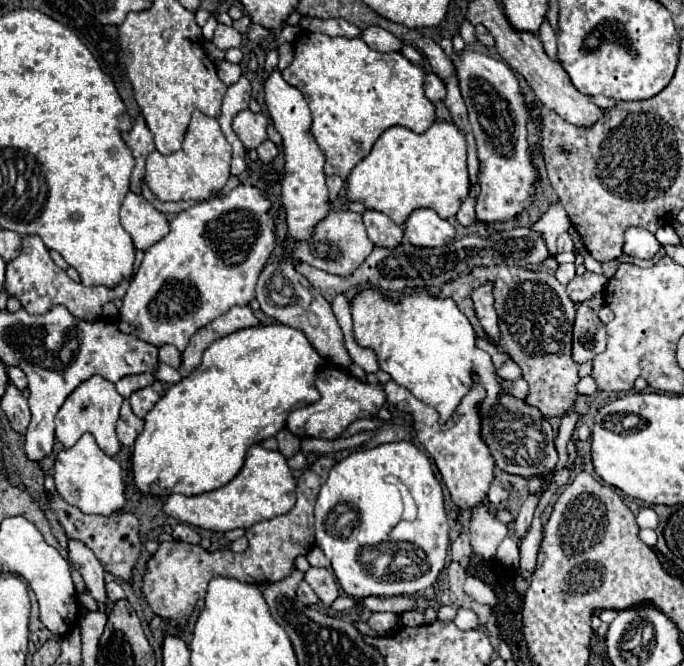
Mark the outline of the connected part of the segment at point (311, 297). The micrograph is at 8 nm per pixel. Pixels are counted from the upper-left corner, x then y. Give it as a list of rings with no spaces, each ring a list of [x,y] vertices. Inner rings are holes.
[[[290,261],[268,263],[262,269],[262,273],[258,277],[258,285],[256,285],[256,299],[260,303],[260,309],[268,317],[272,317],[278,323],[284,323],[288,327],[300,329],[322,357],[332,359],[332,363],[336,363],[338,367],[350,365],[350,357],[344,347],[342,331],[340,331],[340,325],[332,313],[330,303],[308,283],[306,277],[302,277],[294,269],[294,265]],[[286,301],[292,301],[292,303],[286,303]]]

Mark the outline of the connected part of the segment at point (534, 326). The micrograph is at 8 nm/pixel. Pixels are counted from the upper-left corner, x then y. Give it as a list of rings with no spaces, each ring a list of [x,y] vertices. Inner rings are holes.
[[[503,265],[472,269],[467,275],[461,275],[458,279],[446,283],[438,297],[454,299],[458,309],[472,323],[476,335],[486,341],[490,339],[480,321],[476,319],[470,297],[470,293],[484,283],[492,283],[492,293],[496,299],[494,309],[498,313],[498,327],[500,327],[498,347],[506,351],[520,365],[522,377],[530,385],[526,401],[538,407],[546,417],[566,415],[574,405],[574,401],[578,399],[576,385],[580,381],[578,363],[574,363],[572,359],[572,325],[576,309],[568,299],[566,287],[558,283],[558,279],[552,273]]]

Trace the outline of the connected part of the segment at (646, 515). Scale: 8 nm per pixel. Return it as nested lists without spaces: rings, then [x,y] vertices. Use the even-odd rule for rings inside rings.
[[[646,507],[646,509],[642,509],[642,511],[636,515],[636,521],[638,521],[638,527],[656,529],[658,523],[660,523],[660,517],[658,517],[658,513],[656,513],[652,507]]]

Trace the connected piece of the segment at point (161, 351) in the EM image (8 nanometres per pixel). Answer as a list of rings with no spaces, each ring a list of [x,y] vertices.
[[[162,345],[162,347],[158,347],[158,359],[160,359],[162,363],[178,369],[182,355],[180,355],[180,351],[178,351],[174,345]]]

